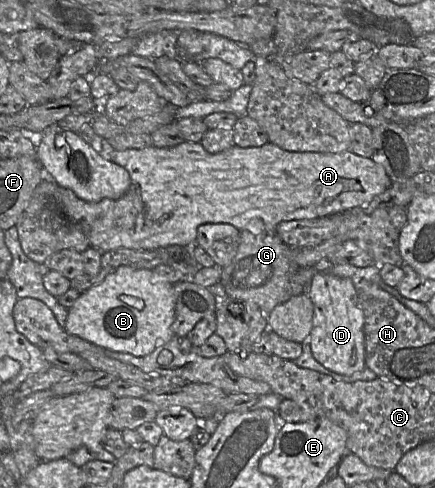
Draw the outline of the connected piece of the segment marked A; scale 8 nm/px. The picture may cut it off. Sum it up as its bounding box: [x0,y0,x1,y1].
[54,141,393,252]

